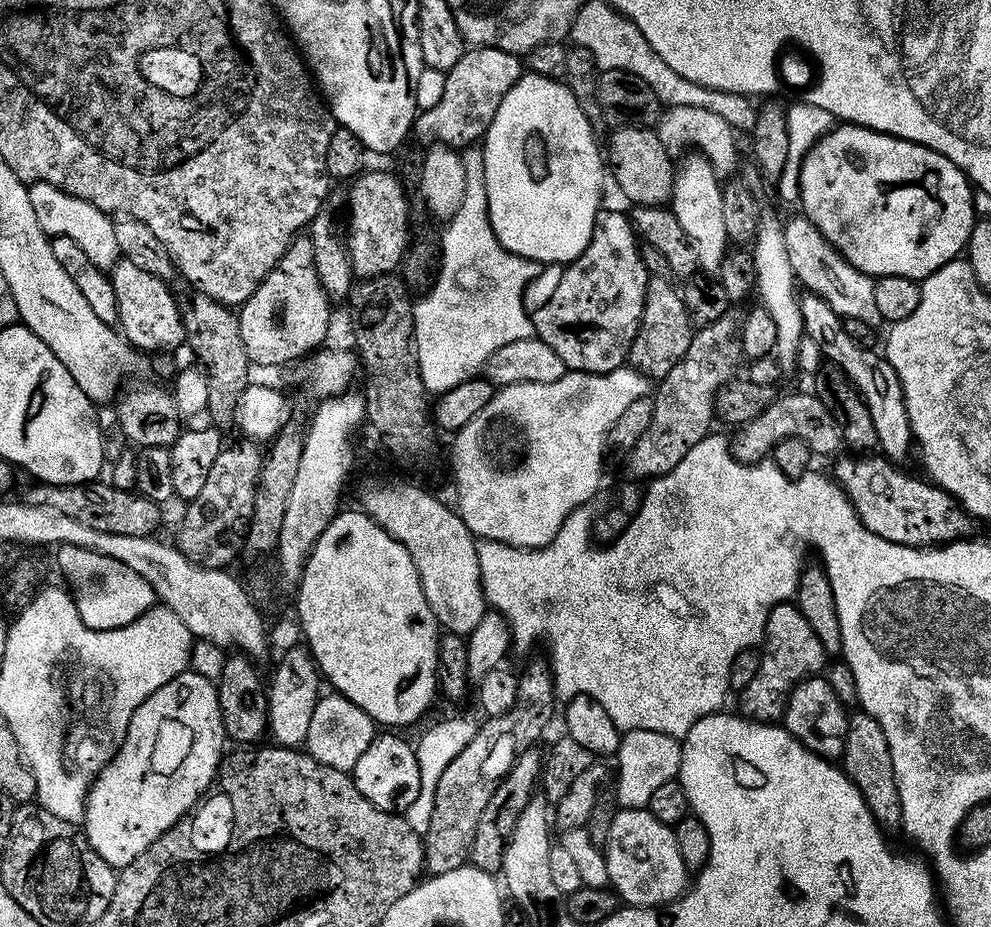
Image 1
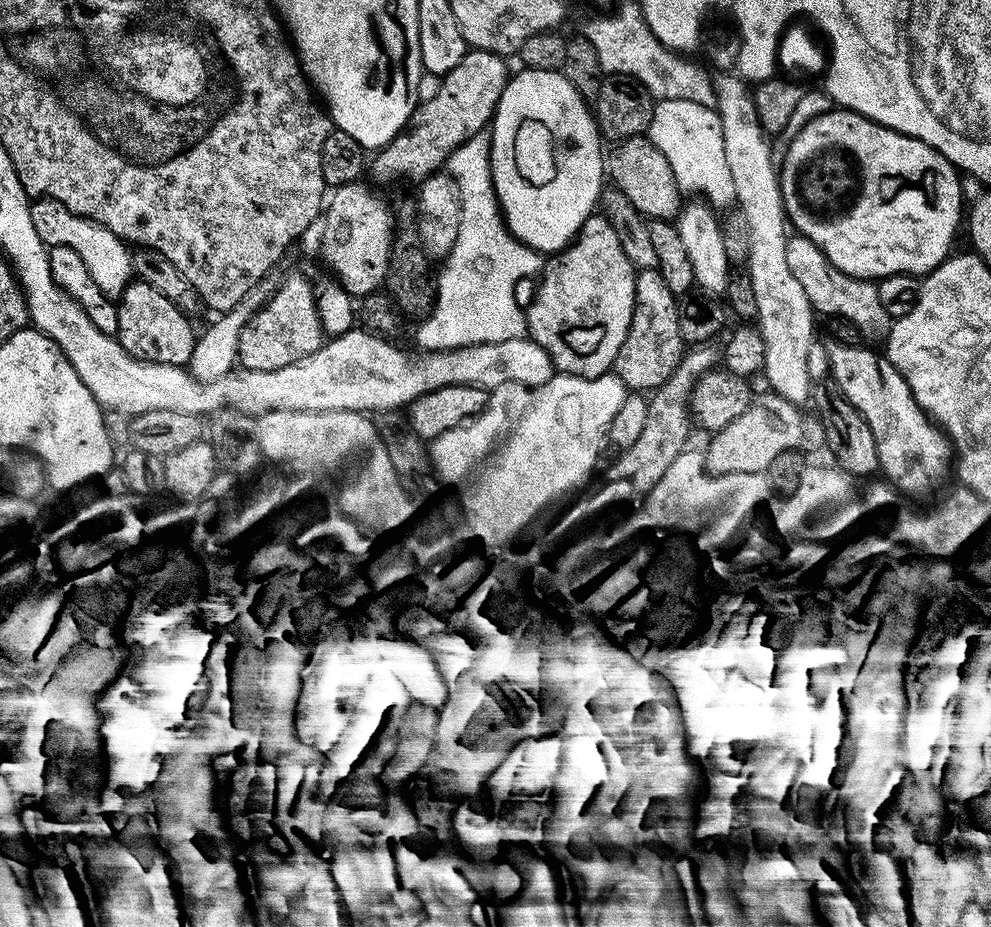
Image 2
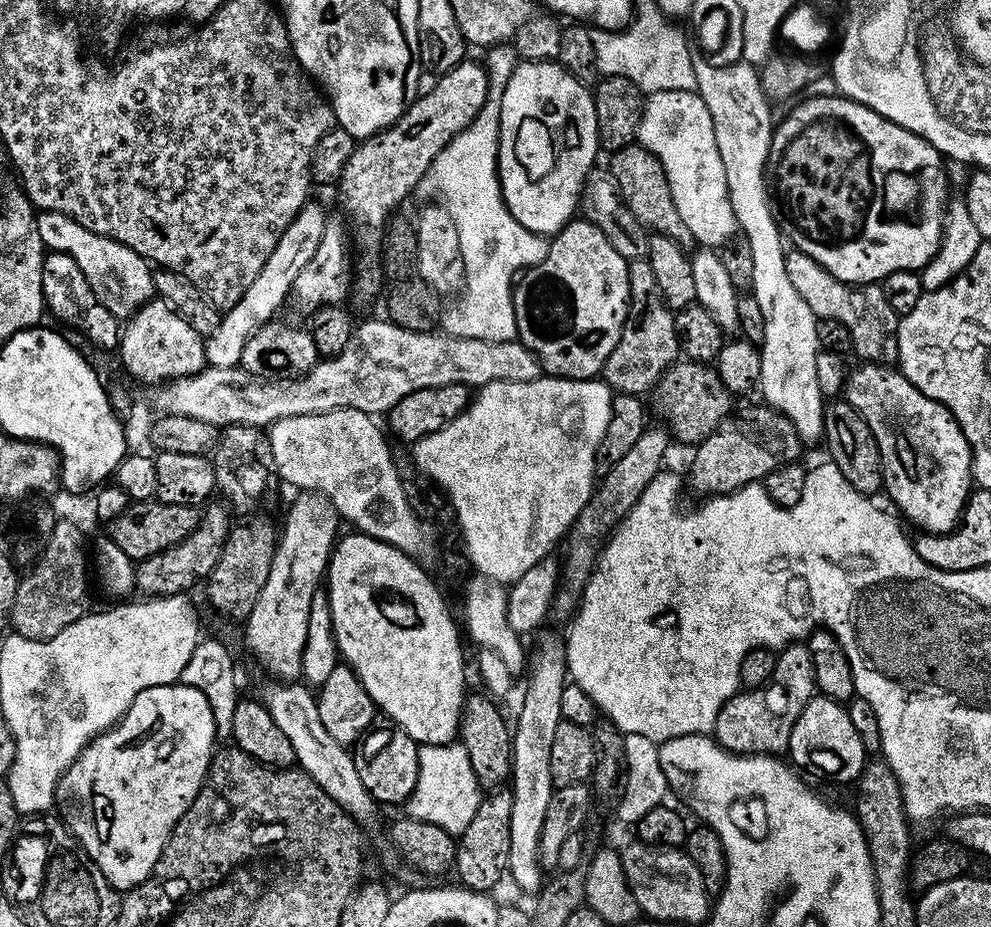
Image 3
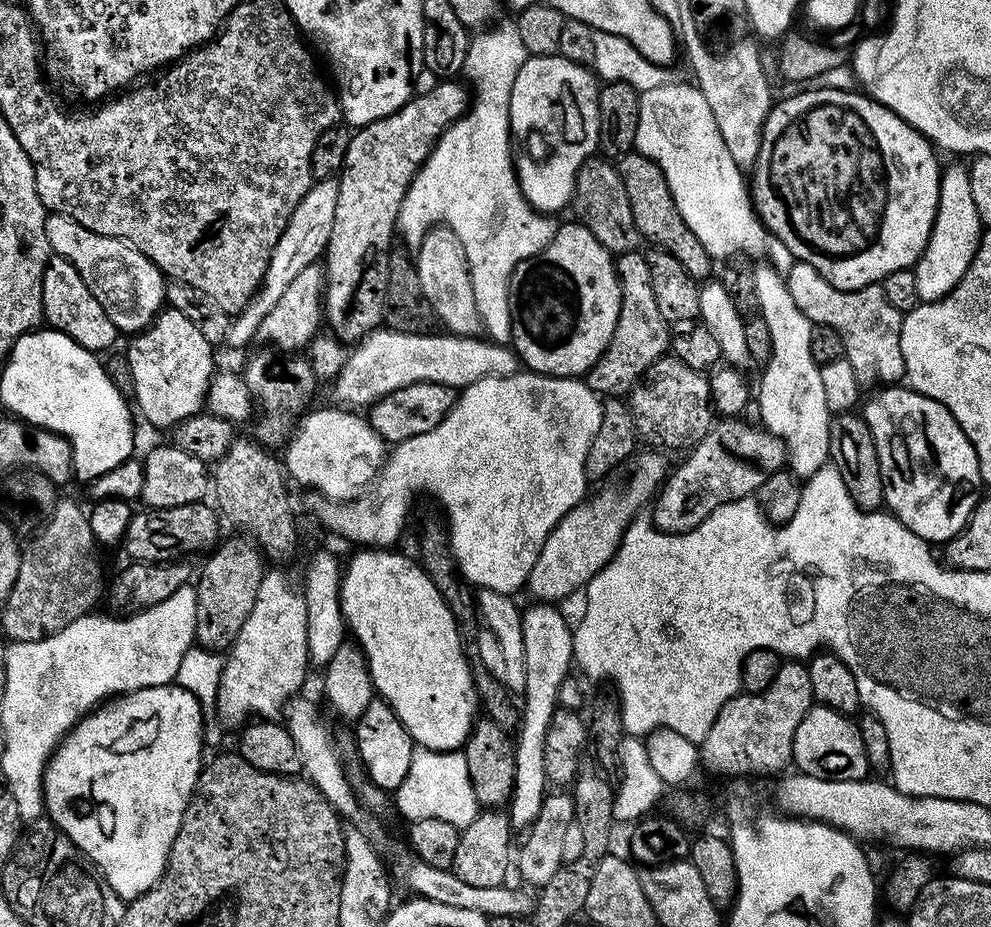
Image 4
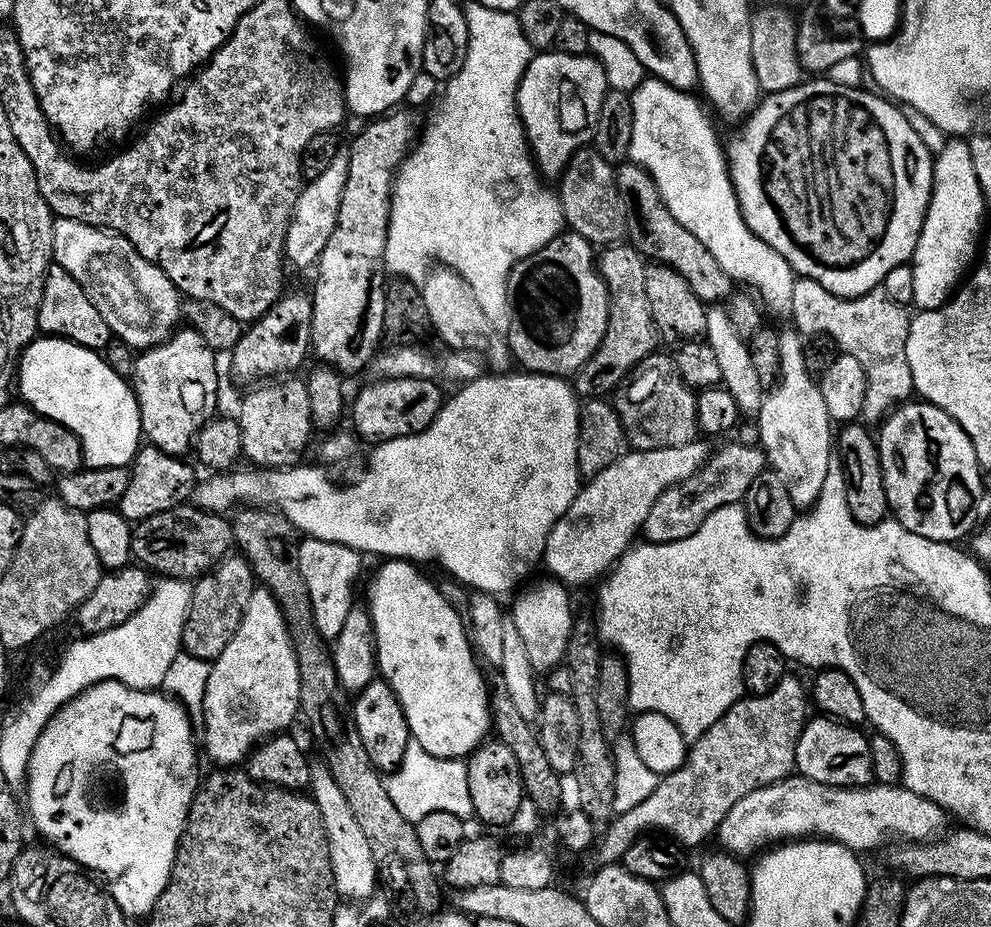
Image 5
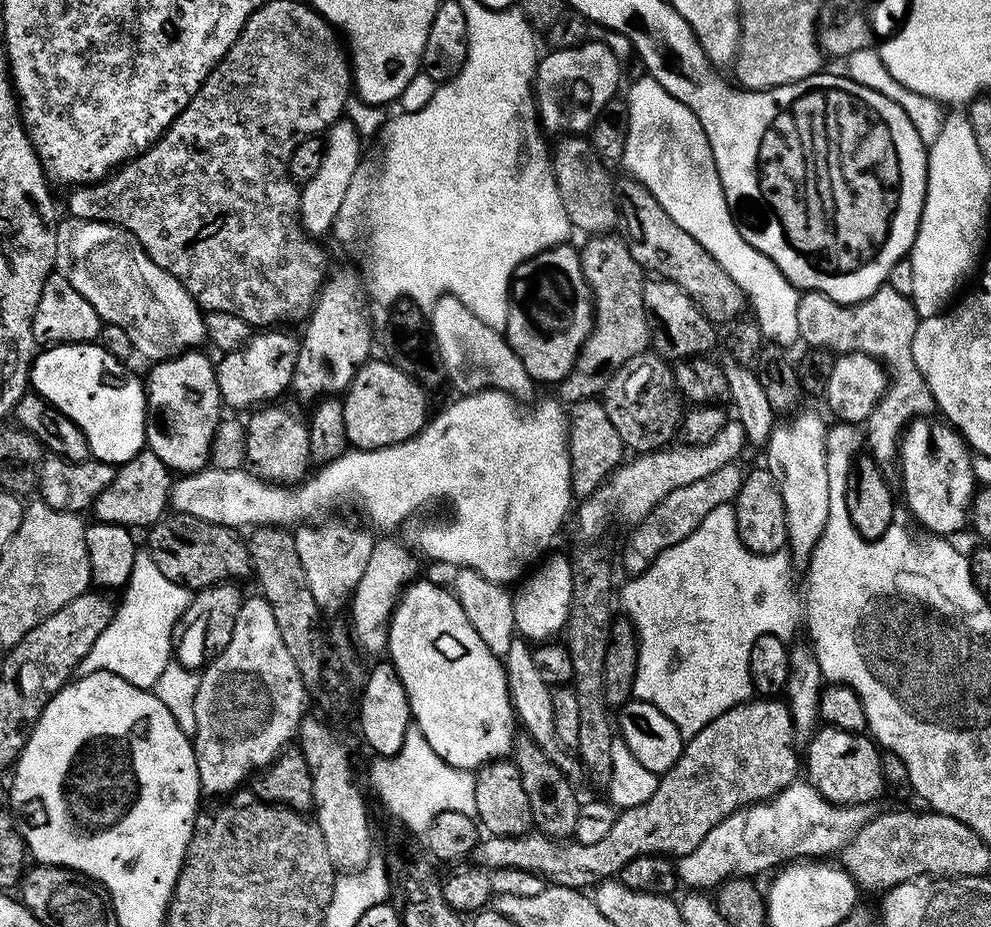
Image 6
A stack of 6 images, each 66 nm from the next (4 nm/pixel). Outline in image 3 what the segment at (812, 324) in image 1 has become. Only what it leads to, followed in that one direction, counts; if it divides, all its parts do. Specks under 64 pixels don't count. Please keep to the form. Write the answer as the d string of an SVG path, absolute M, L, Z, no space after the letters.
M882 364L859 365L847 373L842 396L846 403L862 414L866 426L874 434L880 451L882 474L884 475L883 491L897 508L923 532L948 533L959 524L969 496L974 491L972 478L972 451L970 442L966 442L966 434L958 426L958 422L938 402L926 398L922 390L918 390L905 378L904 373L892 366Z

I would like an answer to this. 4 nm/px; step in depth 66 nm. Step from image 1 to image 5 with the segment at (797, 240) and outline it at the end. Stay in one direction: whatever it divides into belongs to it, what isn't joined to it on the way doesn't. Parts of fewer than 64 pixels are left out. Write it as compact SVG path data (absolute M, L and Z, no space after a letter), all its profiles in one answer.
M805 276L794 282L790 317L796 323L795 331L808 338L832 336L837 349L841 353L853 355L865 371L862 411L865 425L879 425L893 408L905 403L913 395L910 362L906 362L906 334L910 319L908 311L905 305L891 300L883 290L873 290L864 296L849 298L830 294L826 286Z

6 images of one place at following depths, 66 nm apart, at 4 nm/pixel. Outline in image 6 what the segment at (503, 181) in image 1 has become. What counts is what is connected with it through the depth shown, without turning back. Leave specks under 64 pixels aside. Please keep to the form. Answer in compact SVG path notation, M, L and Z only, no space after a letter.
M585 42L576 48L557 48L549 51L548 57L541 59L536 65L534 95L538 119L545 133L551 134L584 134L591 129L592 124L606 106L617 95L616 87L620 84L621 61L616 59L616 53L604 44Z

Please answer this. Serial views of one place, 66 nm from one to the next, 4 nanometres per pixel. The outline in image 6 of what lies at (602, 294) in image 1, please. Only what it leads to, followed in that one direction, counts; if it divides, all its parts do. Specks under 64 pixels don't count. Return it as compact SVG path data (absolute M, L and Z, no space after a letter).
M565 242L542 250L516 267L508 294L508 317L503 335L518 354L526 374L534 382L559 385L580 357L586 338L592 333L594 305L592 288L582 274L579 251Z

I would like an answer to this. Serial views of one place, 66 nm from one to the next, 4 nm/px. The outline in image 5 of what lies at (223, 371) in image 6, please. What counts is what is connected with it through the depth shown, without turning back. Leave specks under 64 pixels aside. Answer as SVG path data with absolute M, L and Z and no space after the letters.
M285 291L280 299L272 305L272 309L264 316L259 316L251 321L243 329L237 344L231 348L232 372L240 380L252 380L248 382L260 382L265 378L275 377L277 374L288 374L310 356L310 345L312 342L312 297L307 291L288 292Z

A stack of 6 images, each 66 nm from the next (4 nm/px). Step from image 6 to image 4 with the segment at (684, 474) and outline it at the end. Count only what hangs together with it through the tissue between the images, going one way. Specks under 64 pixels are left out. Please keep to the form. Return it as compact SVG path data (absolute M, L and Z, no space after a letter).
M644 450L635 455L631 461L632 470L627 484L618 484L600 489L592 496L589 495L577 503L570 511L564 515L556 524L554 530L543 543L542 550L539 551L538 559L534 562L533 569L530 570L525 589L529 591L535 601L541 603L555 603L558 600L574 593L577 588L583 589L594 574L600 572L612 560L613 554L620 548L621 540L625 531L639 515L638 510L648 501L655 497L659 488L663 485L666 478L664 472L664 455L658 450Z

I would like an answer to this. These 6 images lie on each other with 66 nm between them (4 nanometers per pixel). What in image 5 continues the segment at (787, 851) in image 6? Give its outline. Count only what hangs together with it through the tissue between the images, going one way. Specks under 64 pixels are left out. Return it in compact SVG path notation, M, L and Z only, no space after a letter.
M793 774L758 790L750 790L746 798L738 798L726 818L722 818L718 837L719 847L739 858L747 858L751 852L759 853L781 842L805 838L832 840L857 854L865 854L875 844L895 836L900 842L935 841L944 836L948 820L949 813L942 806L900 784L873 782L862 788L839 788Z

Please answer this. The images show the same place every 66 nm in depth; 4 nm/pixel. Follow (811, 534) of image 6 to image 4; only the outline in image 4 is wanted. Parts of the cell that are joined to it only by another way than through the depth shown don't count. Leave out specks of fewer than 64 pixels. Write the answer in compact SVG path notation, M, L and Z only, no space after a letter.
M757 267L756 302L759 315L764 317L766 326L770 326L770 342L772 353L763 365L764 377L760 380L758 399L761 402L761 418L759 423L778 439L784 441L787 452L787 467L796 478L807 478L815 474L823 464L829 463L828 447L830 446L830 411L826 404L825 387L822 386L821 365L810 352L811 334L814 325L811 320L794 306L794 298L790 298L787 279L777 272L775 267Z

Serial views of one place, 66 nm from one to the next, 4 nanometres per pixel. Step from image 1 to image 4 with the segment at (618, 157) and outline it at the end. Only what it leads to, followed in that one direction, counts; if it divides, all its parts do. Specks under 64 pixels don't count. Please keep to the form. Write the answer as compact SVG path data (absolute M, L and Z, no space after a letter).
M633 150L619 157L615 165L617 174L622 178L622 186L626 186L626 198L630 198L630 210L634 213L634 226L638 226L641 237L649 245L674 254L674 258L678 258L678 262L686 266L688 273L697 282L707 281L713 275L714 258L706 250L706 246L698 242L694 230L686 226L686 218L678 214L678 206L670 194L670 186L666 186L666 174L662 174L658 162Z

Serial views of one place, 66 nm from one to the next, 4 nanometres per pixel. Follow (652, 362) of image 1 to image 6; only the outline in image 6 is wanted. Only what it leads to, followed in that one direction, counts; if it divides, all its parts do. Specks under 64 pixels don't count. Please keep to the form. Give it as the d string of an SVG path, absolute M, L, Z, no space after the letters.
M592 234L585 240L588 241L579 249L579 254L582 274L592 288L594 315L592 333L582 346L580 357L558 385L559 399L568 406L599 397L615 372L630 362L630 358L645 352L650 344L648 315L642 302L644 269L634 262L634 254L630 254L619 235Z

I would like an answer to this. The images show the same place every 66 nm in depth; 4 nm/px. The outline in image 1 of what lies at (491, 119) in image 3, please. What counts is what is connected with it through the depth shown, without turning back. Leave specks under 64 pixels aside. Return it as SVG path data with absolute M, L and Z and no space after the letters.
M469 146L463 149L464 165L466 166L466 198L462 198L462 206L452 215L451 220L447 221L444 232L444 244L442 240L442 251L438 256L438 271L435 281L431 288L423 293L421 300L417 299L412 305L412 317L414 318L414 330L416 331L416 353L418 354L418 362L420 363L420 377L424 383L425 389L429 393L439 394L449 392L454 386L458 386L462 381L475 377L476 372L487 365L490 354L494 354L496 350L502 350L502 346L506 346L506 342L514 342L522 338L530 338L534 335L532 326L532 318L529 309L524 309L524 287L527 286L528 280L535 278L539 272L542 272L541 265L534 260L527 260L518 254L514 254L510 250L506 250L502 246L502 242L498 242L498 238L494 234L494 230L488 221L488 203L486 202L486 186L484 185L484 154L479 147Z

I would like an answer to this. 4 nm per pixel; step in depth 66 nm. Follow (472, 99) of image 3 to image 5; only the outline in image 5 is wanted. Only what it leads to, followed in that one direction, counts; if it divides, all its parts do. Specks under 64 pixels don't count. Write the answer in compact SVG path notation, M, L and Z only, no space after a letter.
M392 110L371 122L365 123L361 132L351 137L352 145L346 148L348 153L348 173L346 190L342 190L342 206L338 206L338 222L330 242L322 250L320 259L314 265L316 285L310 288L312 297L312 342L314 356L321 365L335 368L341 374L360 372L371 365L381 347L380 336L384 331L384 298L386 279L384 271L384 251L388 241L388 219L392 209L392 186L396 179L396 169L408 155L418 136L418 124L408 112Z

